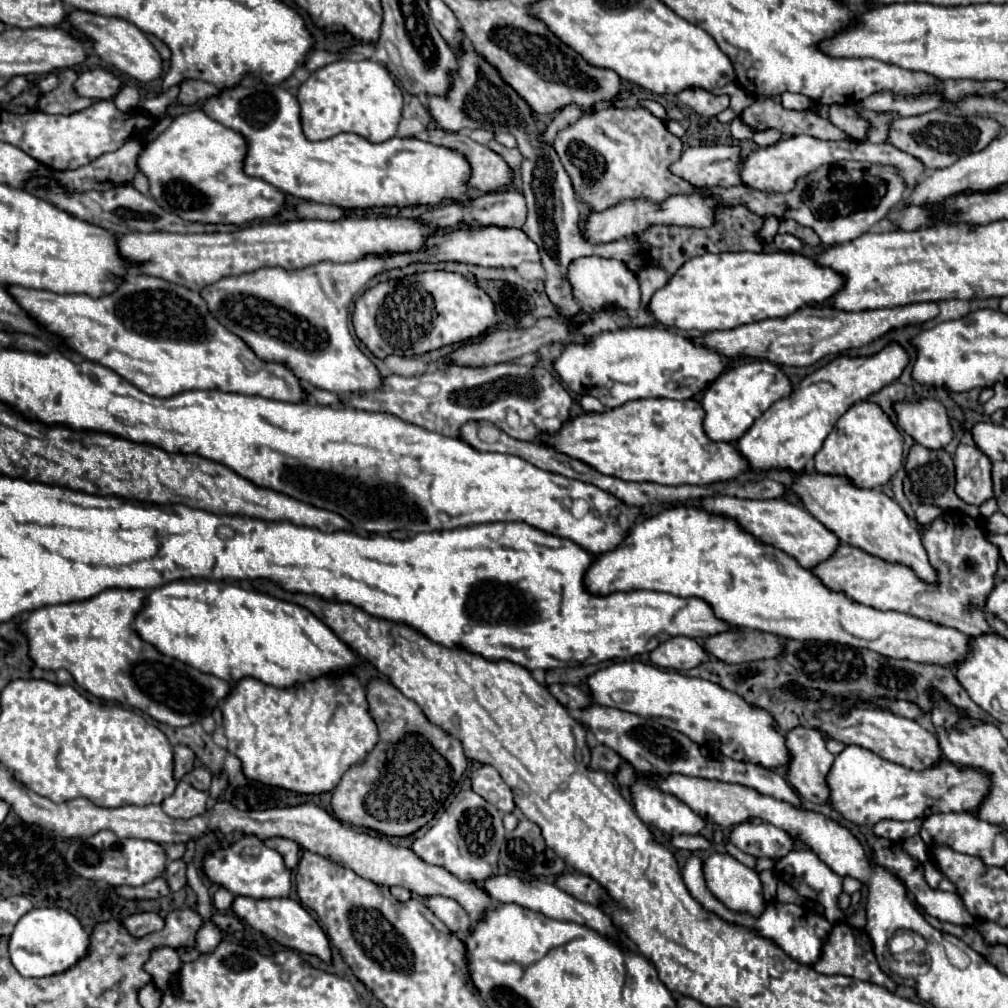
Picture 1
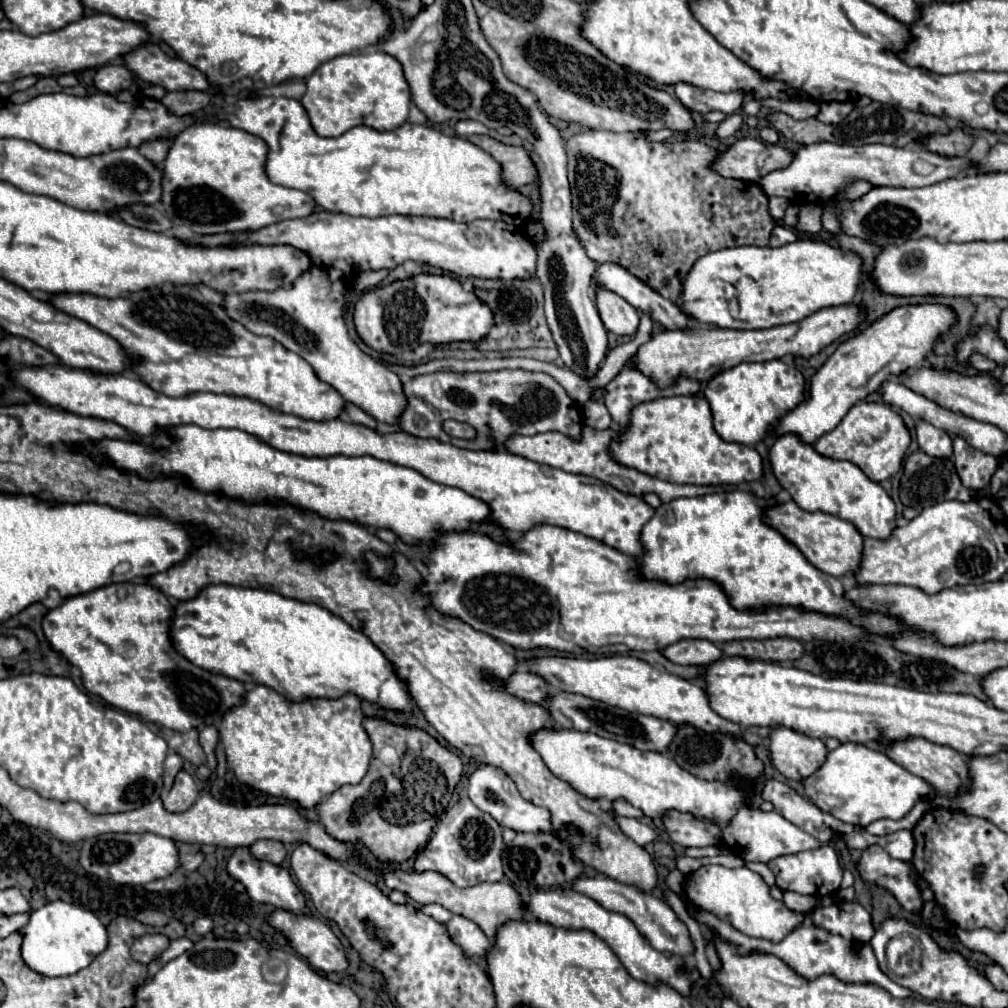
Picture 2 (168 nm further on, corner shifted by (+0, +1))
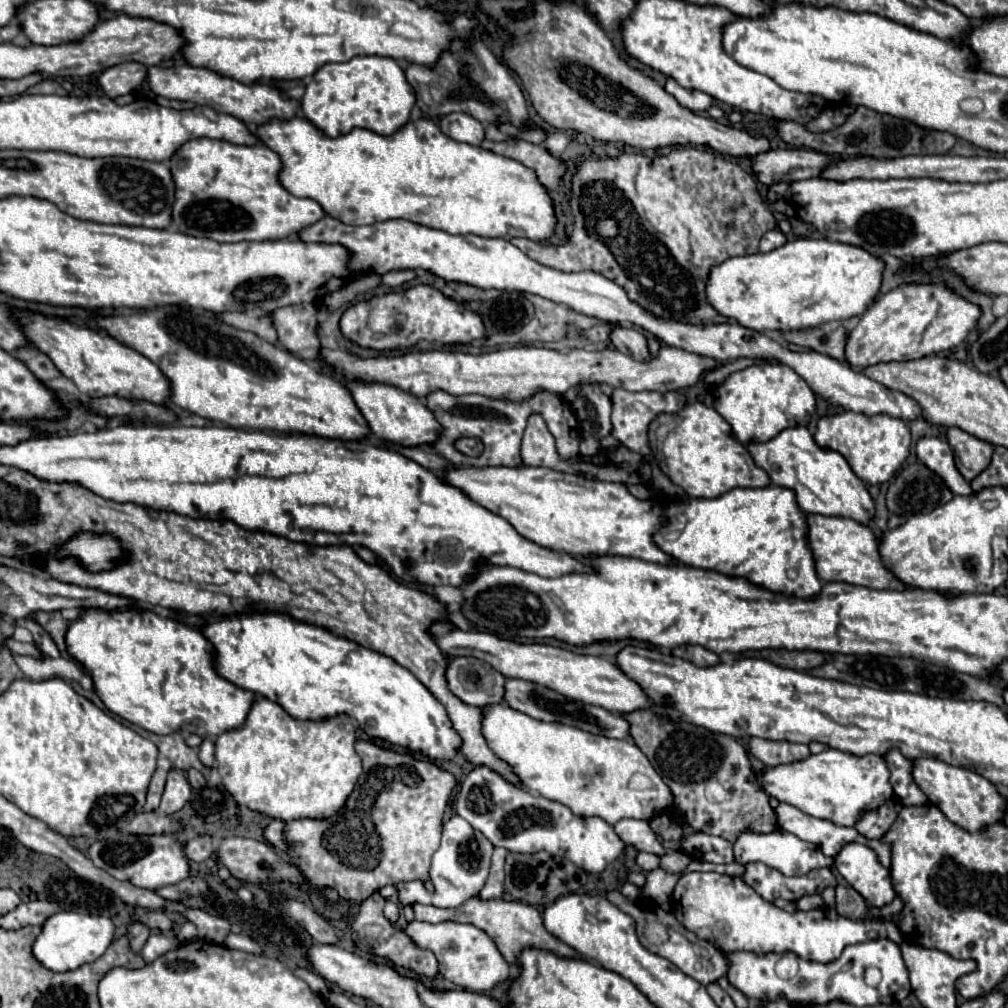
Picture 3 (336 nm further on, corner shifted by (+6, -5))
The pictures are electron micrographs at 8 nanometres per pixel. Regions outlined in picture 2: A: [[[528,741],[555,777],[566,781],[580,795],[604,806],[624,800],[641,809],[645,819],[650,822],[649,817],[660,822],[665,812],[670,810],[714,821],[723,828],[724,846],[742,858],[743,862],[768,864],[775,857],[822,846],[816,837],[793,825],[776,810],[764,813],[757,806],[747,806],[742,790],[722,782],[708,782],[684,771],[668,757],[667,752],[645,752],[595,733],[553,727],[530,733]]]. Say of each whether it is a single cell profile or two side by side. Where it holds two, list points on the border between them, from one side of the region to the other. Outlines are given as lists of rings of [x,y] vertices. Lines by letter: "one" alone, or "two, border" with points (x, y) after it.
A: two, border (746, 806), (742, 806), (722, 827)

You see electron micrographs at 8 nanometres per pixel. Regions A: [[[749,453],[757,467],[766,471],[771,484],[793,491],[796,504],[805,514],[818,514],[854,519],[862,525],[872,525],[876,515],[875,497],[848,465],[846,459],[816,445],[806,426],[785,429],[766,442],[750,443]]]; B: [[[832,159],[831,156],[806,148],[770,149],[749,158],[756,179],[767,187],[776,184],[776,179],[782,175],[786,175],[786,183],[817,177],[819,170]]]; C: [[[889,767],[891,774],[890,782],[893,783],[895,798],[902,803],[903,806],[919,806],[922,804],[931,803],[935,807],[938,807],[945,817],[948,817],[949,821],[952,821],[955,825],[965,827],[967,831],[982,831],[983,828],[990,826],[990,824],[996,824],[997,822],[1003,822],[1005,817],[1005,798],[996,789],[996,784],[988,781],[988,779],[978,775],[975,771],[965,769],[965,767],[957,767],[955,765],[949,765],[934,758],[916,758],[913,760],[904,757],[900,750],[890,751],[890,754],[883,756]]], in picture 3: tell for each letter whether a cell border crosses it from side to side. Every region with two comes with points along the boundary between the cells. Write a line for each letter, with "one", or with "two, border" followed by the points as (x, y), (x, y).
A: one
B: one
C: two, border (912, 760), (910, 764), (911, 777), (929, 802)

